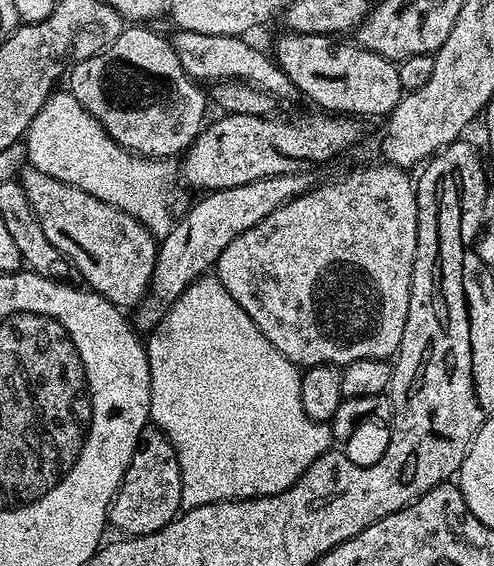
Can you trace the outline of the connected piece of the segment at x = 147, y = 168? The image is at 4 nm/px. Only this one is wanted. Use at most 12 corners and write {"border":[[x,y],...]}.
{"border":[[53,91],[27,163],[157,238],[178,219],[177,161],[126,151]]}

